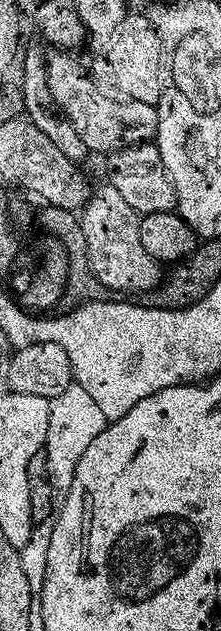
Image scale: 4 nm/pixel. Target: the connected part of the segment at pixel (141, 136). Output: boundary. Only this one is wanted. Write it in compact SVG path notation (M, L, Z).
M53 52L48 55L47 86L58 111L79 132L79 143L102 156L125 147L152 143L157 136L159 116L156 106L125 100L116 102L108 98L91 79L85 70L73 59L69 52Z

